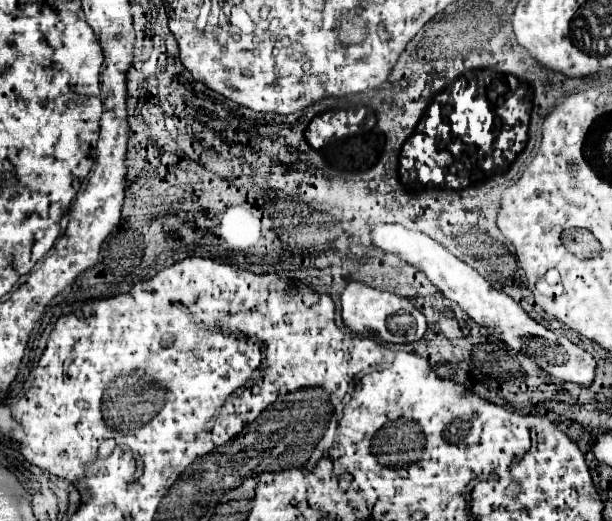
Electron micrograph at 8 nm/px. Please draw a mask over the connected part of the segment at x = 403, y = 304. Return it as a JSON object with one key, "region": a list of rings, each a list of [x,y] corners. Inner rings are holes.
{"region":[[[350,282],[342,292],[342,318],[352,332],[372,332],[390,344],[418,342],[426,332],[424,314],[408,298],[376,290],[362,282]]]}

